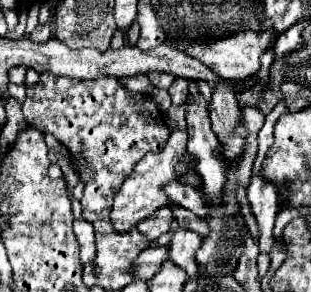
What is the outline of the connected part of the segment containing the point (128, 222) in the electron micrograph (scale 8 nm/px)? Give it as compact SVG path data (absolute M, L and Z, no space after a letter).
M175 130L175 132L171 132L163 150L151 152L135 164L135 170L127 176L127 180L119 188L119 194L115 194L115 202L113 202L113 208L111 208L111 224L115 226L115 230L119 230L119 234L123 234L125 230L131 230L137 222L145 220L157 208L167 204L167 196L163 192L163 186L169 180L179 180L181 184L187 184L187 186L199 186L201 178L199 178L197 172L187 172L185 176L175 174L175 164L179 162L181 154L185 152L185 146L187 146L187 132L185 130Z

